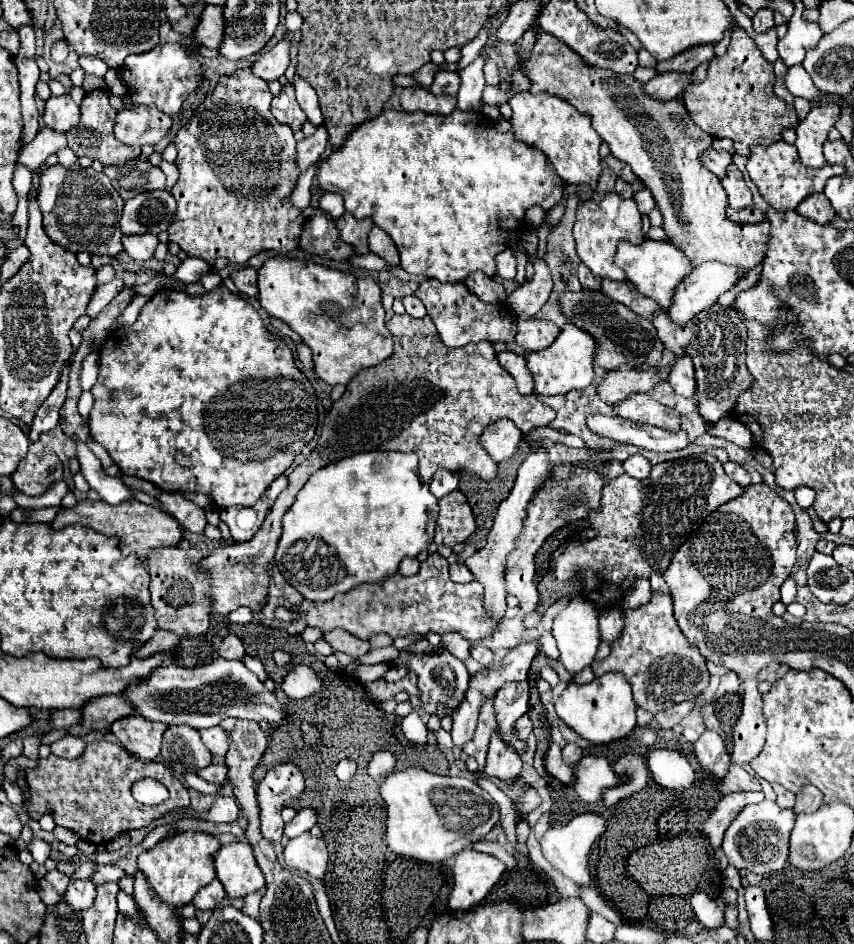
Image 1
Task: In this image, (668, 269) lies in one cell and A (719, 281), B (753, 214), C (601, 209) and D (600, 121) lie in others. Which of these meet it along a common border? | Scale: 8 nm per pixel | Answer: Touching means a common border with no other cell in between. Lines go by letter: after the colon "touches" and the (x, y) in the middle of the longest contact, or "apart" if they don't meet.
A: touches (675, 289)
B: apart
C: touches (616, 250)
D: touches (680, 250)

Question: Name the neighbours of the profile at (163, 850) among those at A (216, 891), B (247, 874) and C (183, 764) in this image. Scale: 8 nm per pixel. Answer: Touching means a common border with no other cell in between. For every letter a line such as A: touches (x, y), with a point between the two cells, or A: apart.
A: touches (200, 888)
B: touches (214, 861)
C: apart

